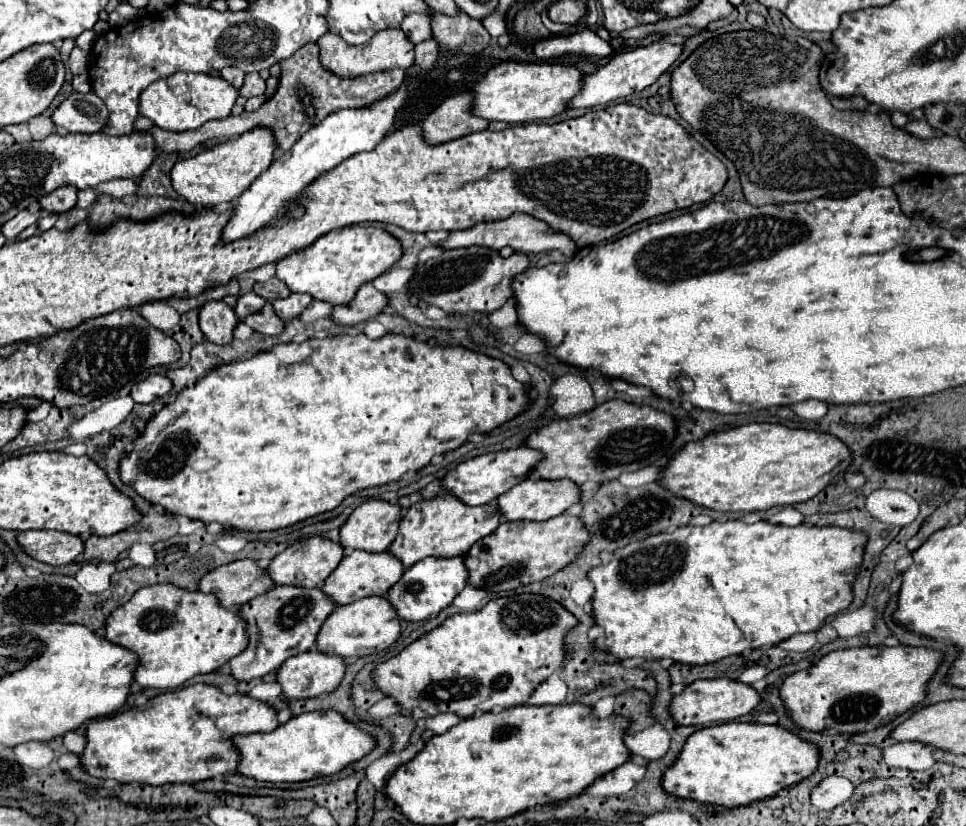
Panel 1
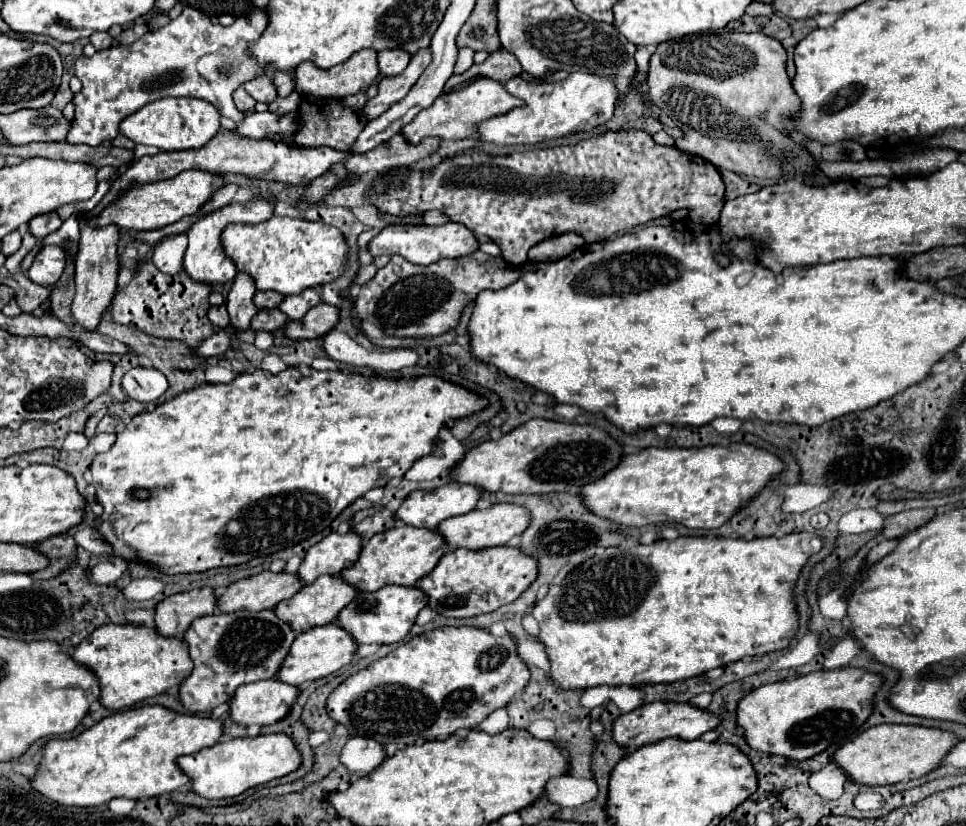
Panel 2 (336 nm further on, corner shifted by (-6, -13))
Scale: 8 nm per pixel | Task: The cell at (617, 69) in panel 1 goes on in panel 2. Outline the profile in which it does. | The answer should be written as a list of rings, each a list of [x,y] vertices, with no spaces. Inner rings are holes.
[[[571,73],[567,79],[557,83],[533,85],[523,77],[513,77],[505,83],[505,87],[519,99],[525,101],[525,107],[517,107],[507,115],[487,119],[487,123],[479,123],[477,137],[481,141],[503,143],[503,145],[531,145],[545,139],[567,137],[581,131],[591,131],[613,117],[613,111],[619,101],[619,91],[609,77],[591,75],[591,73]]]

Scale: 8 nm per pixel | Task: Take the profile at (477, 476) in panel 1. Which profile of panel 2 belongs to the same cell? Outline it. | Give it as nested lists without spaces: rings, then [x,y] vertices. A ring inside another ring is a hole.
[[[457,481],[433,491],[413,491],[397,509],[397,519],[413,527],[437,529],[441,521],[473,511],[481,499],[481,493],[481,487]]]

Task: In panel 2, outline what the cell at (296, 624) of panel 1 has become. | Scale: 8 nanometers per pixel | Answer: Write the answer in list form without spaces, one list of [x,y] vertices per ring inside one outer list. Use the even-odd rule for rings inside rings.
[[[273,609],[259,613],[217,613],[195,619],[183,639],[195,663],[193,673],[181,683],[181,703],[193,713],[209,713],[233,699],[239,685],[273,679],[281,669],[297,633]]]

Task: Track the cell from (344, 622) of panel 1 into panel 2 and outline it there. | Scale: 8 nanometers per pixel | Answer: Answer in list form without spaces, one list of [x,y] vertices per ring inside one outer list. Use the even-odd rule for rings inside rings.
[[[335,623],[315,627],[311,631],[297,635],[297,639],[291,645],[291,651],[289,651],[283,667],[279,669],[277,677],[289,685],[301,685],[305,681],[315,681],[315,679],[327,677],[327,675],[339,671],[341,667],[349,665],[353,655],[357,653],[357,647],[359,647],[357,641],[347,631],[343,631],[343,627],[339,627]]]

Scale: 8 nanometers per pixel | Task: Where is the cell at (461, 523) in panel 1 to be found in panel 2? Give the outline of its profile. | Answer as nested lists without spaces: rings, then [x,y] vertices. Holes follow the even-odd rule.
[[[395,525],[385,533],[371,537],[359,555],[359,561],[341,573],[345,581],[359,587],[361,591],[377,591],[385,585],[419,585],[419,581],[429,575],[439,559],[445,555],[445,539],[439,531],[417,529],[407,525]]]

